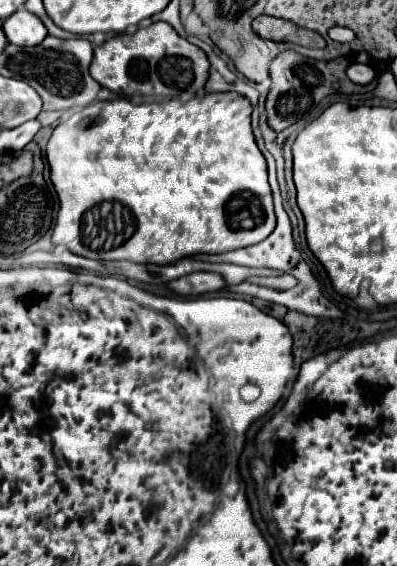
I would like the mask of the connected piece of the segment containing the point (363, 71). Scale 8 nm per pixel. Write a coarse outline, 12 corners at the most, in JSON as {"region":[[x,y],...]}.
{"region":[[352,63],[346,69],[350,81],[368,85],[378,77],[370,63]]}

